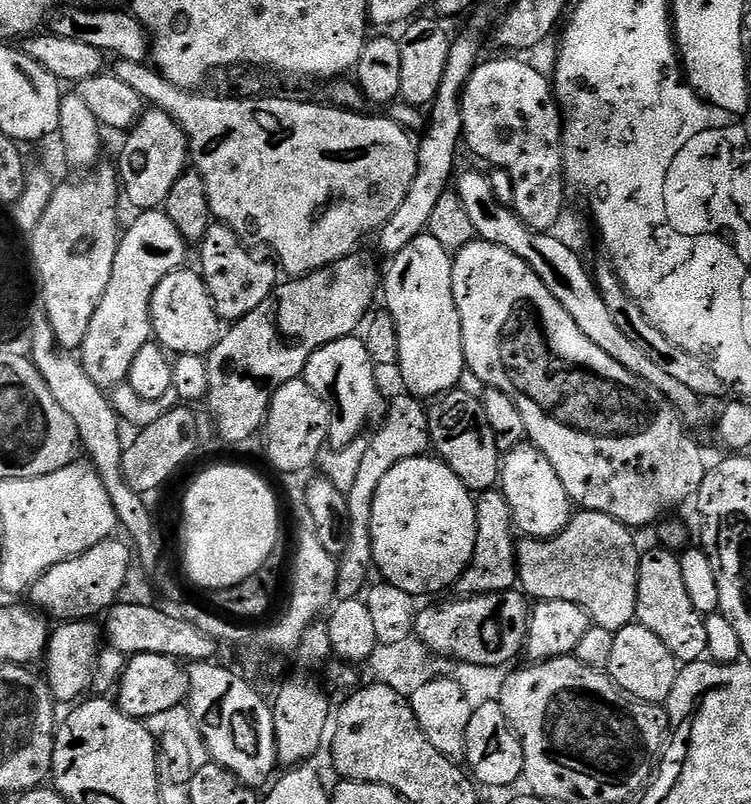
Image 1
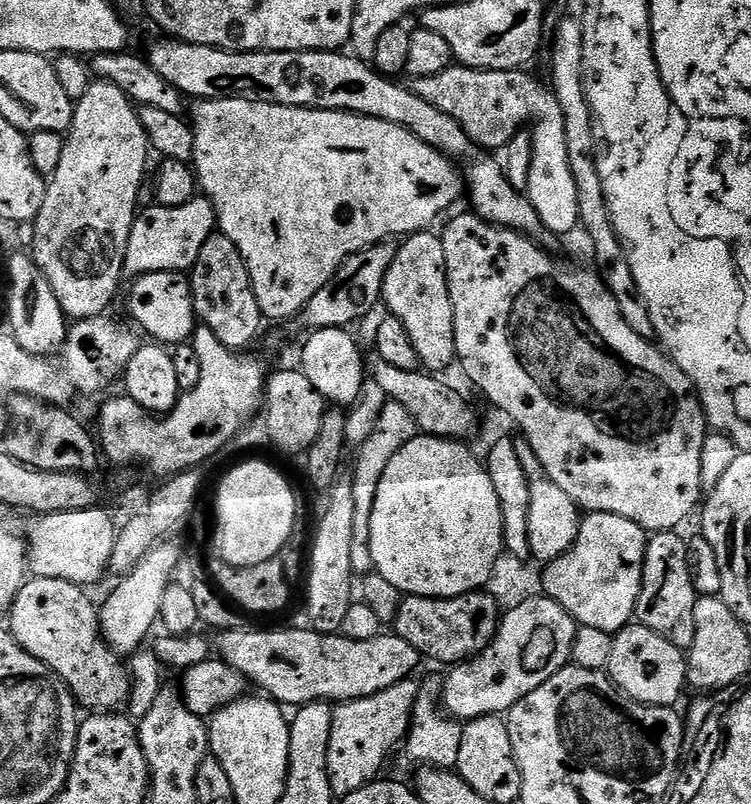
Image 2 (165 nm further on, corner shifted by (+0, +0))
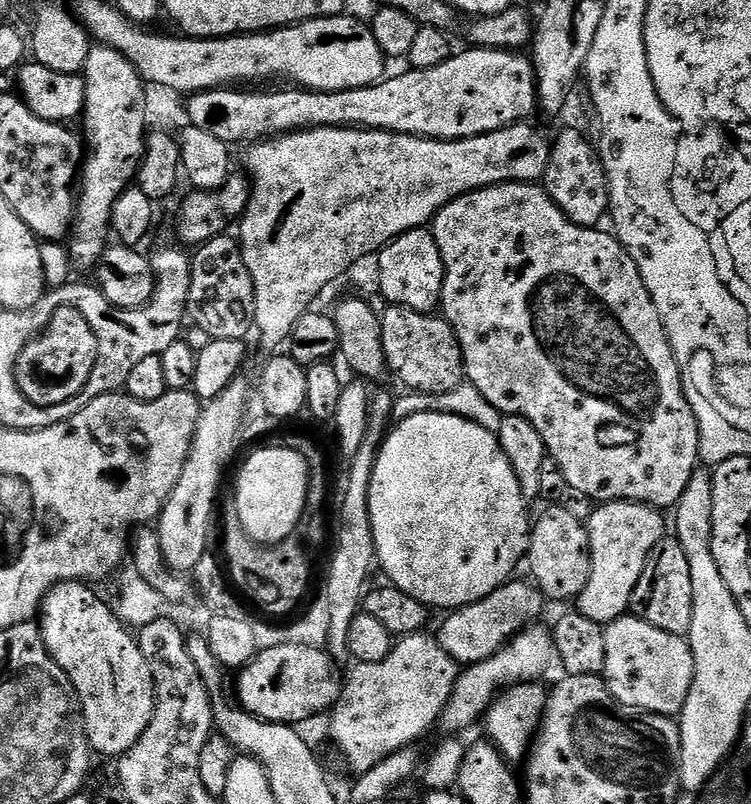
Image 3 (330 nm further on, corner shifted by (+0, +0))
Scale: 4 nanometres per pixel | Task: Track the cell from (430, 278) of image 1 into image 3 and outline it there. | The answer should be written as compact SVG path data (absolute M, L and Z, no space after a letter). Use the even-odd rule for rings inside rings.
M427 227L404 232L381 248L378 255L381 264L379 295L385 296L389 305L406 306L429 314L437 311L444 285L444 263L436 240Z

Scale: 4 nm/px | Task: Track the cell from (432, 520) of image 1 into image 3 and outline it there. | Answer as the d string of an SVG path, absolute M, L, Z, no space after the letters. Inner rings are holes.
M416 413L416 415L397 423L383 438L376 454L376 463L369 484L369 514L373 528L374 546L378 568L388 575L387 583L391 587L410 594L418 602L427 604L429 609L446 608L455 610L470 606L480 599L494 594L496 590L513 579L515 570L528 555L528 543L532 537L533 521L528 520L526 501L522 494L522 486L518 486L518 474L514 474L514 466L510 466L510 458L500 445L500 437L495 432L483 429L466 418L444 413Z

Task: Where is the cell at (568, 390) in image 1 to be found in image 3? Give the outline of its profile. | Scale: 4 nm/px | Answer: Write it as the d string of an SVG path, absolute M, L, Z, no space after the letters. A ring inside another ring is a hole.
M536 182L495 184L489 188L479 188L476 192L468 192L436 213L430 224L431 234L444 263L444 285L440 291L439 307L442 309L443 319L456 332L467 383L477 387L486 401L504 416L521 416L532 423L534 430L542 434L542 442L550 459L562 466L562 474L566 474L566 482L573 493L581 492L582 495L596 500L592 502L633 500L639 504L649 504L651 508L667 510L676 505L678 498L682 498L682 490L686 490L692 473L701 463L697 409L692 408L693 401L686 391L684 377L680 374L674 350L658 314L658 306L654 306L634 258L630 258L628 251L611 231L599 232L600 230L596 226L578 226Z

